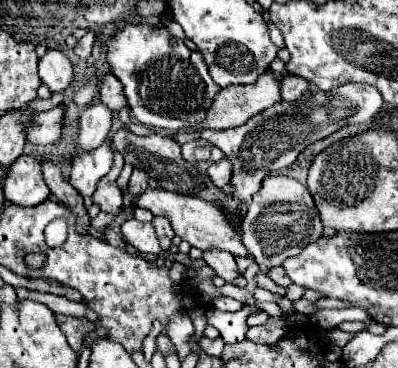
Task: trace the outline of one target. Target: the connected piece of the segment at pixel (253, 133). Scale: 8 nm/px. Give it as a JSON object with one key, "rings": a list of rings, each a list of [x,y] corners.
{"rings":[[[346,84],[340,88],[334,88],[330,92],[316,92],[310,98],[302,98],[296,102],[280,100],[274,106],[262,110],[262,114],[252,116],[246,124],[232,130],[199,130],[178,132],[172,138],[182,146],[184,143],[204,138],[218,146],[232,162],[232,188],[234,198],[238,198],[242,204],[248,204],[250,198],[260,190],[260,184],[264,176],[278,172],[286,166],[290,166],[298,154],[314,144],[320,138],[330,136],[332,132],[340,130],[346,124],[362,124],[368,122],[378,114],[382,108],[382,96],[374,86],[366,84]]]}

